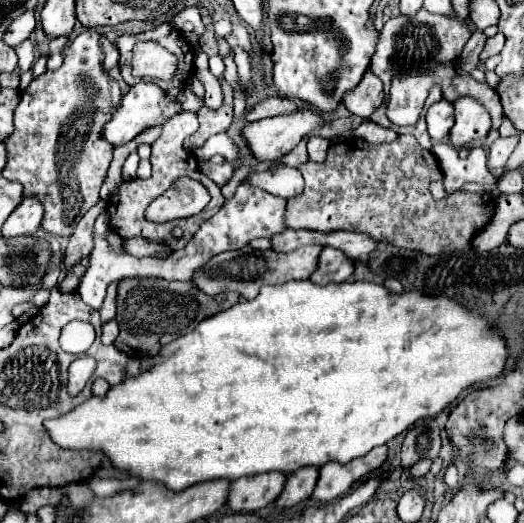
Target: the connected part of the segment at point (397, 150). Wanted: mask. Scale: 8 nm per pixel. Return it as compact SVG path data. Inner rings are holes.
M401 135L391 143L367 143L357 137L343 139L329 147L323 163L307 161L299 167L303 171L305 189L301 195L287 201L287 227L289 229L311 229L311 231L359 231L371 235L375 241L385 241L395 247L407 247L423 251L427 255L439 255L447 251L469 251L471 241L493 217L489 207L479 193L455 193L443 201L431 197L429 185L441 181L441 169L435 155L423 149L413 135Z

